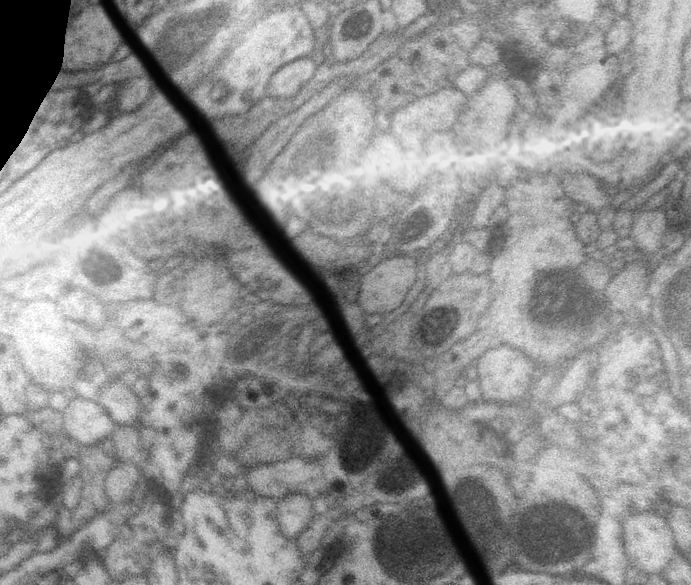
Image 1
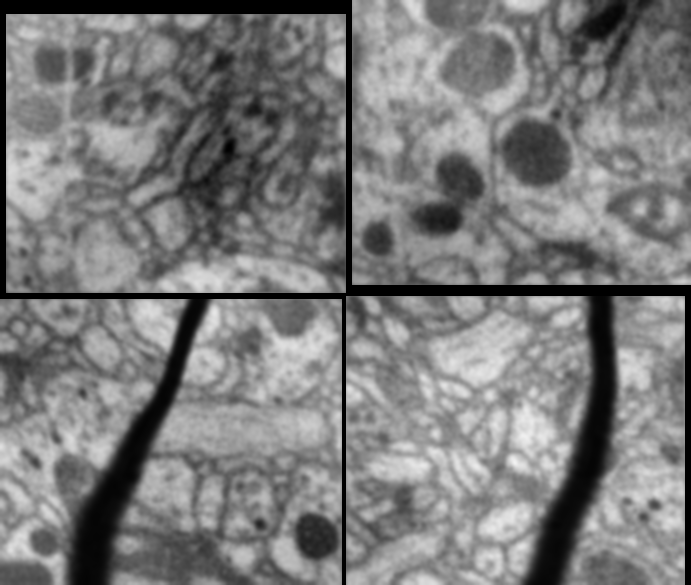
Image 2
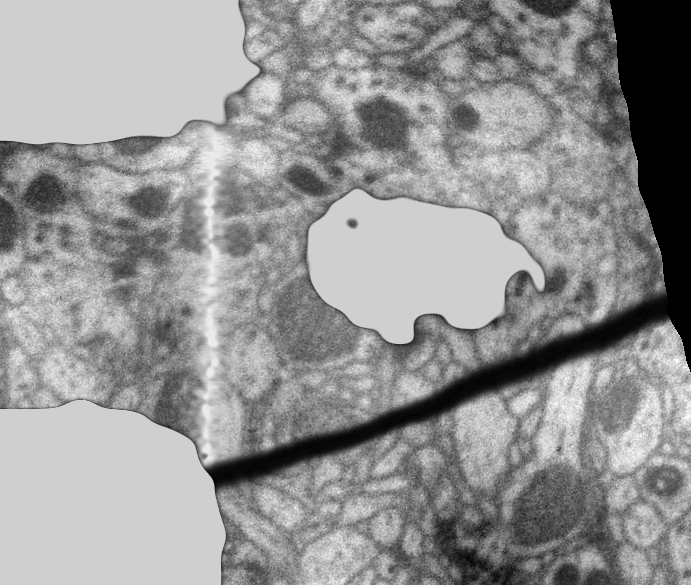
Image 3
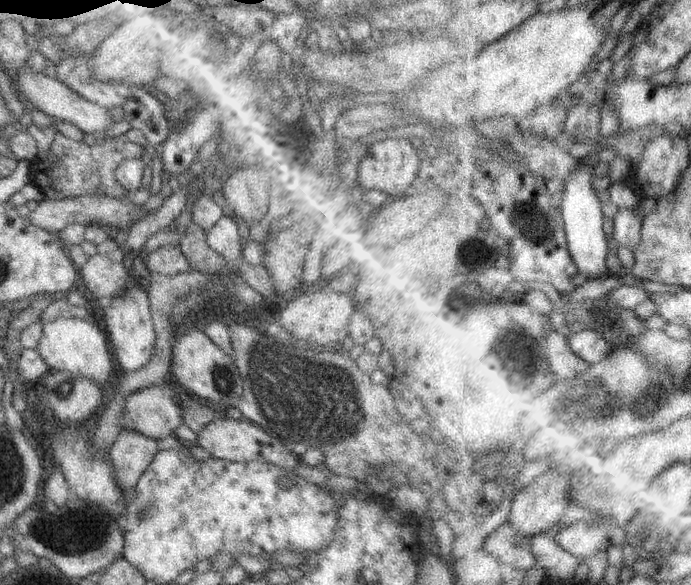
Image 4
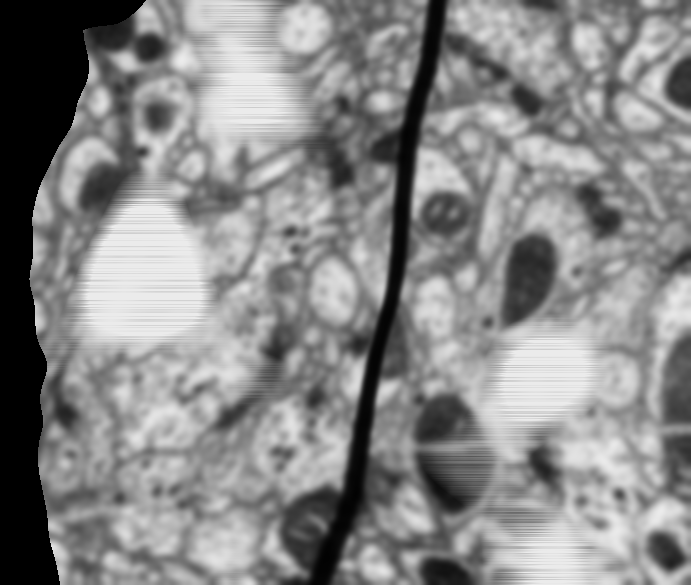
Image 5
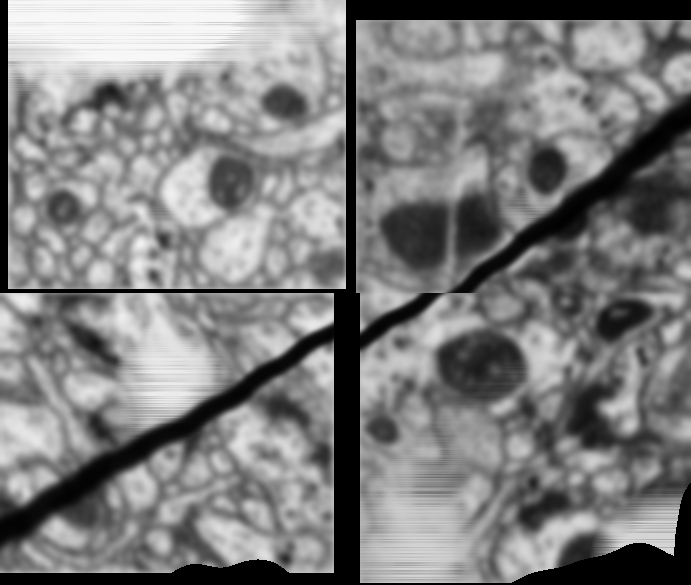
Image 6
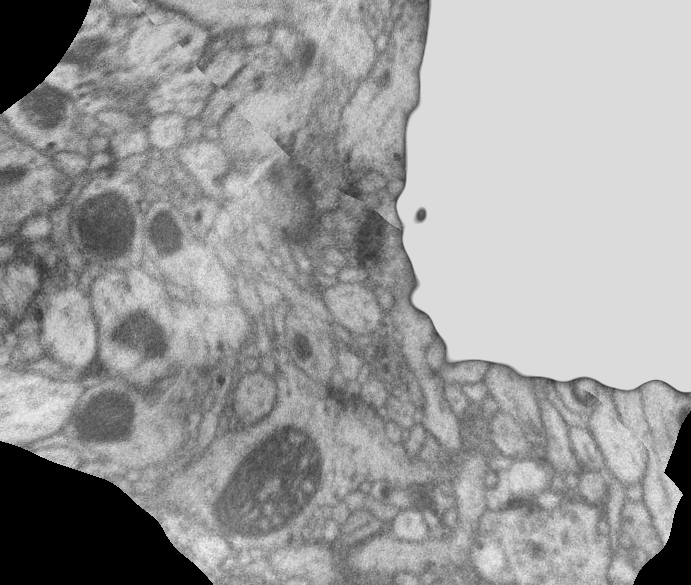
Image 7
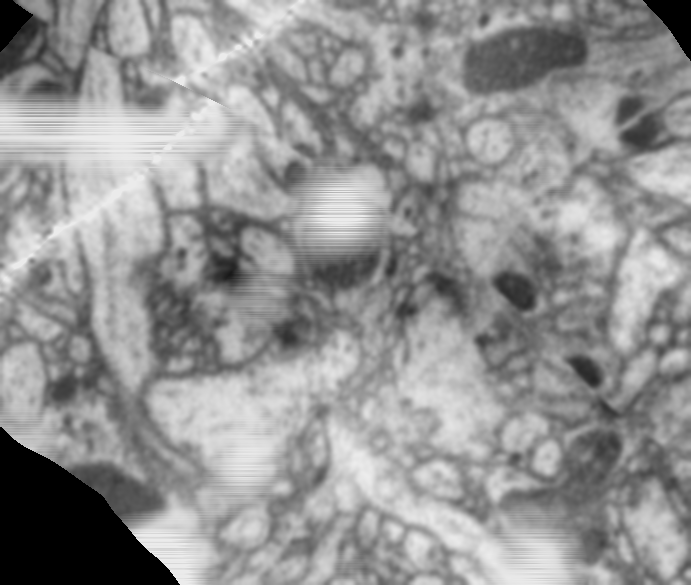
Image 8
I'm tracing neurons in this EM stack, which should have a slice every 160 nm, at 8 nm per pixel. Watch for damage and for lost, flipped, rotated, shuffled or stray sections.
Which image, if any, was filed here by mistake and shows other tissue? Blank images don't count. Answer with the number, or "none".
none

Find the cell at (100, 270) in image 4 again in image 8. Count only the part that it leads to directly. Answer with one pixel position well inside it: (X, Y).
(191, 41)

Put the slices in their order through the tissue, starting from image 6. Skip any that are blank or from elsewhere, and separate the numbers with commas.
6, 5, 3, 2, 1, 7, 8, 4

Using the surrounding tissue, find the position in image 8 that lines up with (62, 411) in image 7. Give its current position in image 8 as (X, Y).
(678, 171)

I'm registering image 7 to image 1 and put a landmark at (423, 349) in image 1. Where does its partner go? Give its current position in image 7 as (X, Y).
(287, 329)

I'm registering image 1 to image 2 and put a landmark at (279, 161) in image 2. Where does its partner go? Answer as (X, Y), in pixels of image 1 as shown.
(120, 543)

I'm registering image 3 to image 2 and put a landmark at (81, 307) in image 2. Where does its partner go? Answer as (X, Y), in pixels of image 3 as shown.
(353, 529)

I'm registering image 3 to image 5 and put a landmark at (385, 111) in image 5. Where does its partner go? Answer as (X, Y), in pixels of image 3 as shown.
(367, 529)

